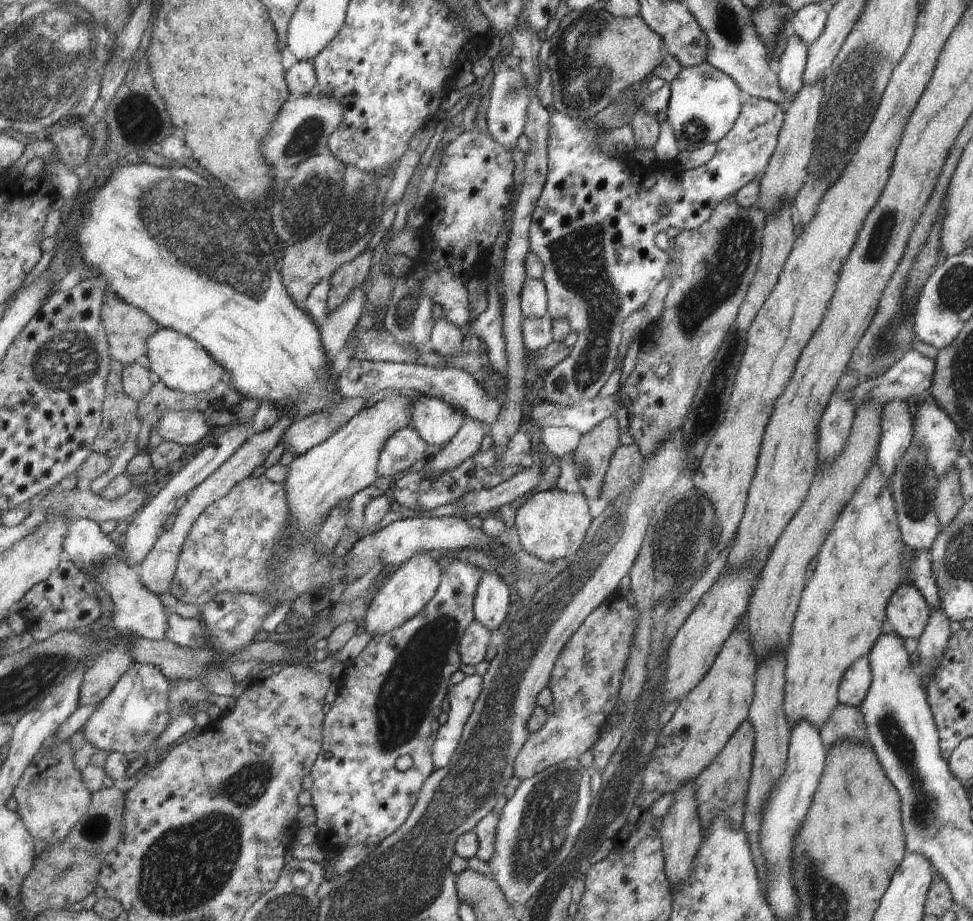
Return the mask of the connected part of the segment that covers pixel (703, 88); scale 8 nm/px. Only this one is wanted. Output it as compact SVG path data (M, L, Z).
M710 63L696 64L695 67L682 67L670 85L672 98L667 122L671 122L675 130L675 138L677 138L681 152L693 152L695 148L721 140L730 132L731 126L734 126L734 122L741 113L740 88L737 83L730 75L723 74L723 71L717 70Z

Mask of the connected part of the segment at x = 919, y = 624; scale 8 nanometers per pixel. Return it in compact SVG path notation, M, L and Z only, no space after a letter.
M903 581L888 598L885 617L896 636L903 640L918 640L929 618L930 608L918 589Z

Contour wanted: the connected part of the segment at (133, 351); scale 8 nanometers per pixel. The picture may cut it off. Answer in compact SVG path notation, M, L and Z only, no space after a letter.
M107 288L105 302L103 302L103 308L101 308L101 322L103 322L103 328L107 331L113 359L121 361L124 365L146 362L149 338L153 334L157 334L157 330L161 327L154 318L151 318L150 314L147 314L147 311L125 302L122 298L119 298L118 294Z

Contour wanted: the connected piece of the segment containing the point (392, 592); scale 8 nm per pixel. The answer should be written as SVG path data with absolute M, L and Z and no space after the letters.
M429 552L415 554L405 564L401 564L399 570L391 576L387 584L377 592L372 600L367 616L362 621L366 632L371 632L374 636L381 636L382 634L391 632L391 630L395 630L398 626L403 626L411 618L415 618L435 598L443 575L444 570L441 570L439 560L433 558Z

